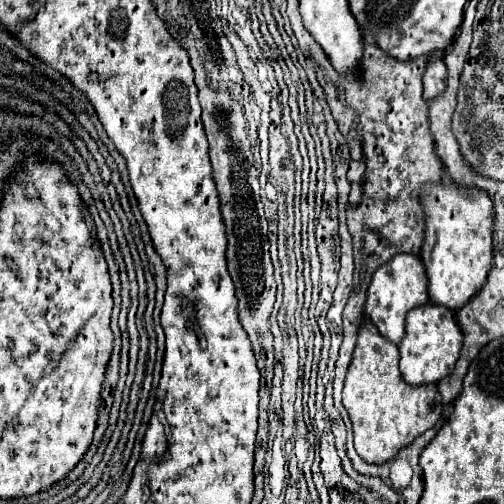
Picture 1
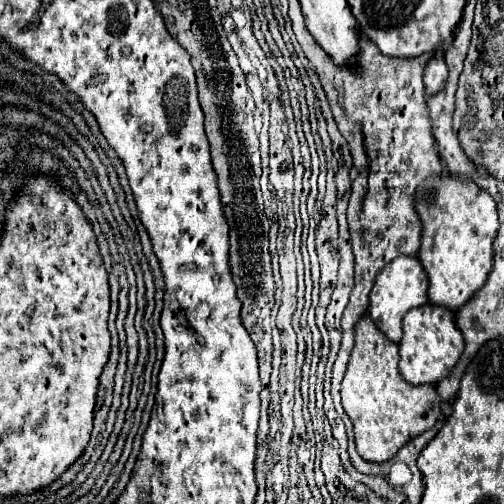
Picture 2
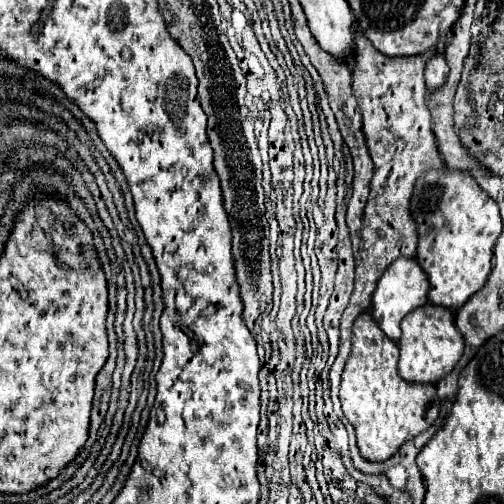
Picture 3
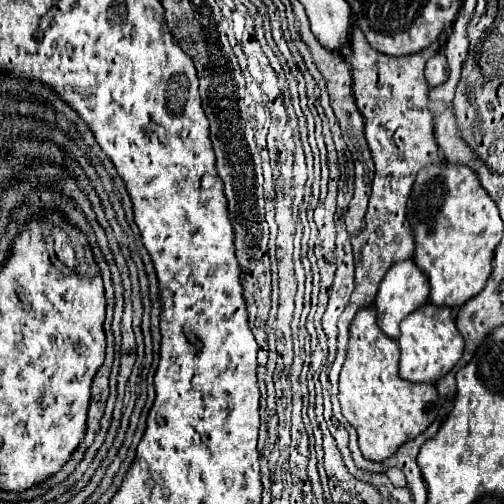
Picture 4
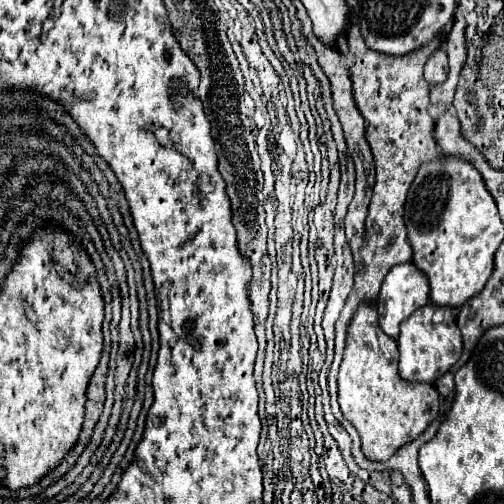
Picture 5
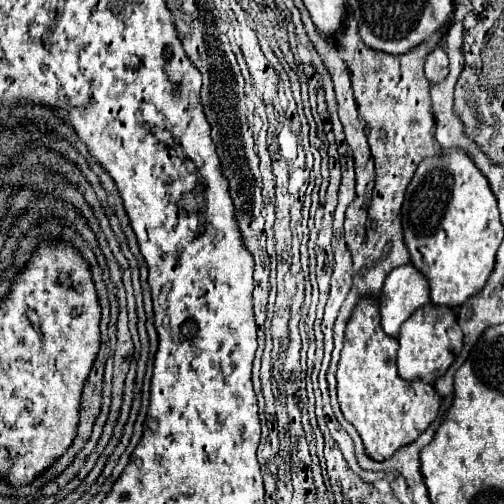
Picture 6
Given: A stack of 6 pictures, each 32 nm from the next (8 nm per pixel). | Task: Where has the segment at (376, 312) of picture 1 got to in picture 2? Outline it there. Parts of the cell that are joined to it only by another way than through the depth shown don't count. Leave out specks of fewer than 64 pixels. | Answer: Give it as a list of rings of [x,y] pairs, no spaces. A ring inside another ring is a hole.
[[[398,256],[386,264],[374,280],[368,304],[368,316],[374,320],[378,330],[392,342],[402,340],[402,318],[408,310],[428,302],[428,276],[416,256]]]

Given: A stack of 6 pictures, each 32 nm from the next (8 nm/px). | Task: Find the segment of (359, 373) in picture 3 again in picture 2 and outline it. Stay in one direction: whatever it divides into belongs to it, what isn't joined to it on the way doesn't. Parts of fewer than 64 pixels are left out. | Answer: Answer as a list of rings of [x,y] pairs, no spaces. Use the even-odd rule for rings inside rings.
[[[364,316],[356,324],[356,344],[348,362],[348,370],[342,380],[342,406],[346,414],[350,416],[354,424],[354,442],[358,448],[358,454],[366,462],[386,462],[396,456],[396,452],[414,440],[418,434],[432,428],[440,416],[440,396],[436,392],[436,386],[424,384],[424,386],[412,386],[404,382],[404,378],[398,372],[398,344],[392,344],[384,334],[372,324],[370,316]]]

